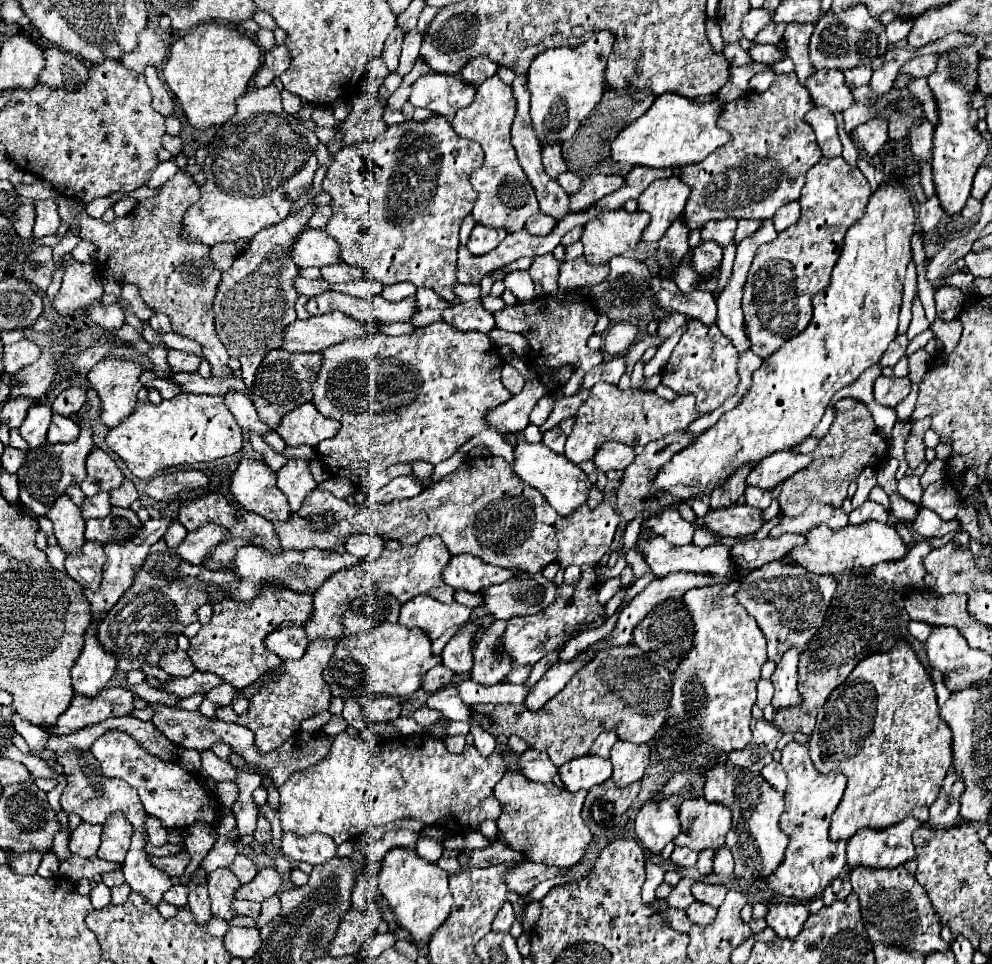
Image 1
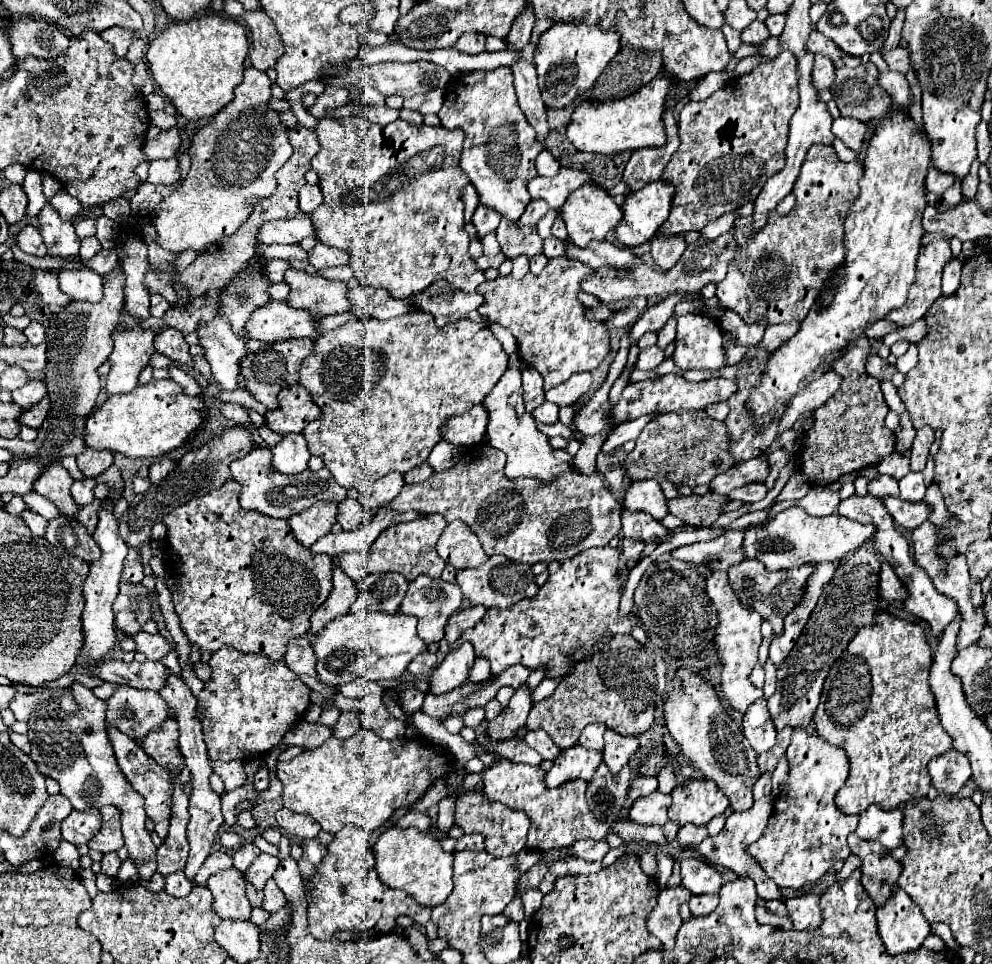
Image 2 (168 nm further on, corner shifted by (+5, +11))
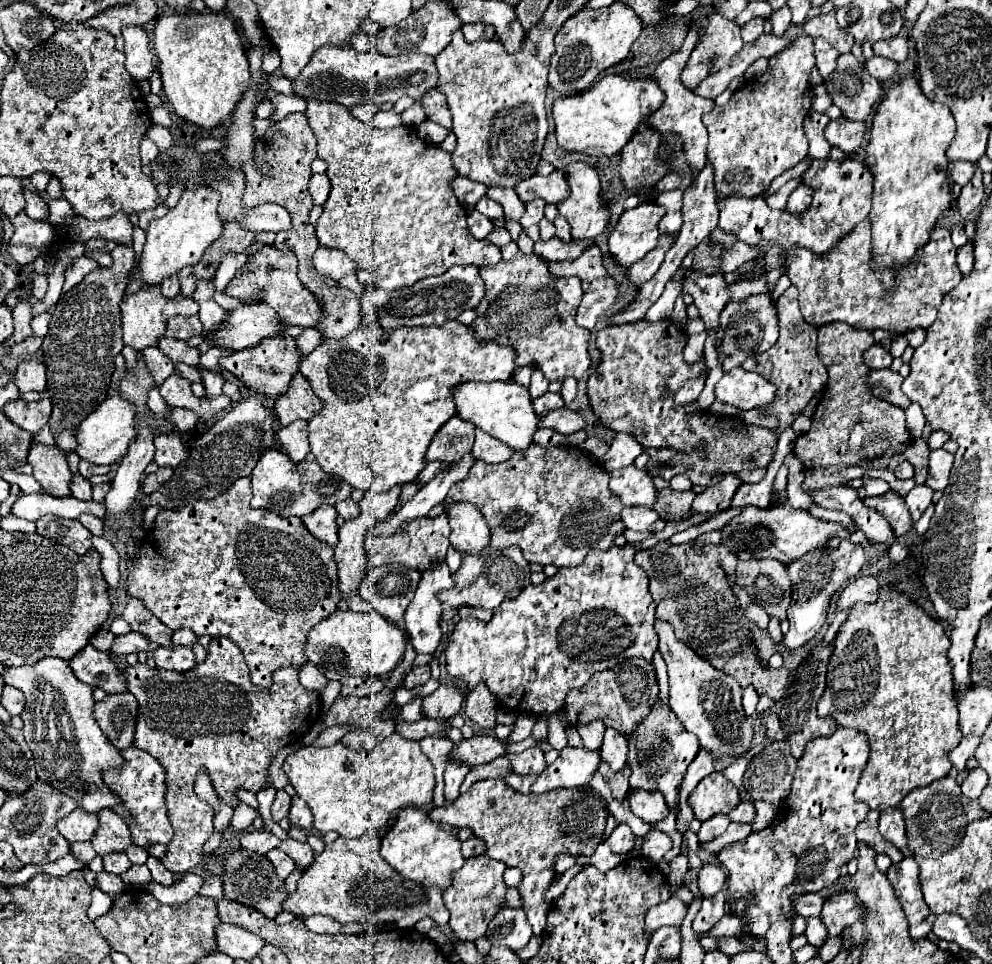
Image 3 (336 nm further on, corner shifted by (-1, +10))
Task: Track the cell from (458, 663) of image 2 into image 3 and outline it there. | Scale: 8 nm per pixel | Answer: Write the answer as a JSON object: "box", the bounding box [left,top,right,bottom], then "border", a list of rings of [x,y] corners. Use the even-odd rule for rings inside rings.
{"box":[422,684,466,718],"border":[[[440,684],[430,696],[424,698],[422,710],[426,718],[450,718],[460,712],[466,688],[456,684]]]}

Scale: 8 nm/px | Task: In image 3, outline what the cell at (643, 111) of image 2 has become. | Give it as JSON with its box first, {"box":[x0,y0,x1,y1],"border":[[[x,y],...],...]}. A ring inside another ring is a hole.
{"box":[552,74,664,156],"border":[[[608,74],[598,80],[590,90],[556,98],[552,116],[556,122],[558,144],[564,150],[582,152],[590,156],[614,156],[632,140],[636,128],[648,122],[664,102],[664,92],[656,80],[626,80],[616,74]]]}

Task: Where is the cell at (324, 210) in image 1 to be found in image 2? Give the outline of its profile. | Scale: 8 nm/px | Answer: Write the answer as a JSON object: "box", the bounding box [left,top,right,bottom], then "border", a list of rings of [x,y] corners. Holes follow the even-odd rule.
{"box":[300,183,322,213],"border":[[[306,183],[306,185],[300,189],[300,211],[302,211],[302,213],[312,213],[320,203],[322,203],[320,187]]]}

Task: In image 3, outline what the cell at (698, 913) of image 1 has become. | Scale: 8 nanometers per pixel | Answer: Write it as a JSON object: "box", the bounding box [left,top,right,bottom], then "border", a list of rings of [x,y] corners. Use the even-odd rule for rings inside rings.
{"box":[692,892,726,934],"border":[[[718,892],[716,896],[702,900],[702,908],[696,914],[692,928],[700,934],[706,934],[724,914],[726,914],[726,894]]]}

